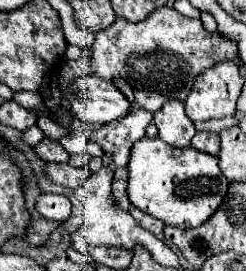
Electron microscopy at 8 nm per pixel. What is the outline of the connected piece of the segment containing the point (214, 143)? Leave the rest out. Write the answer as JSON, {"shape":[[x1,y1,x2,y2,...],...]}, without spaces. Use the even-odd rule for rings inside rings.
{"shape":[[201,131,191,139,191,147,199,149,203,153,209,153,209,155,219,155,219,149,221,149,219,135,211,133,211,131]]}

